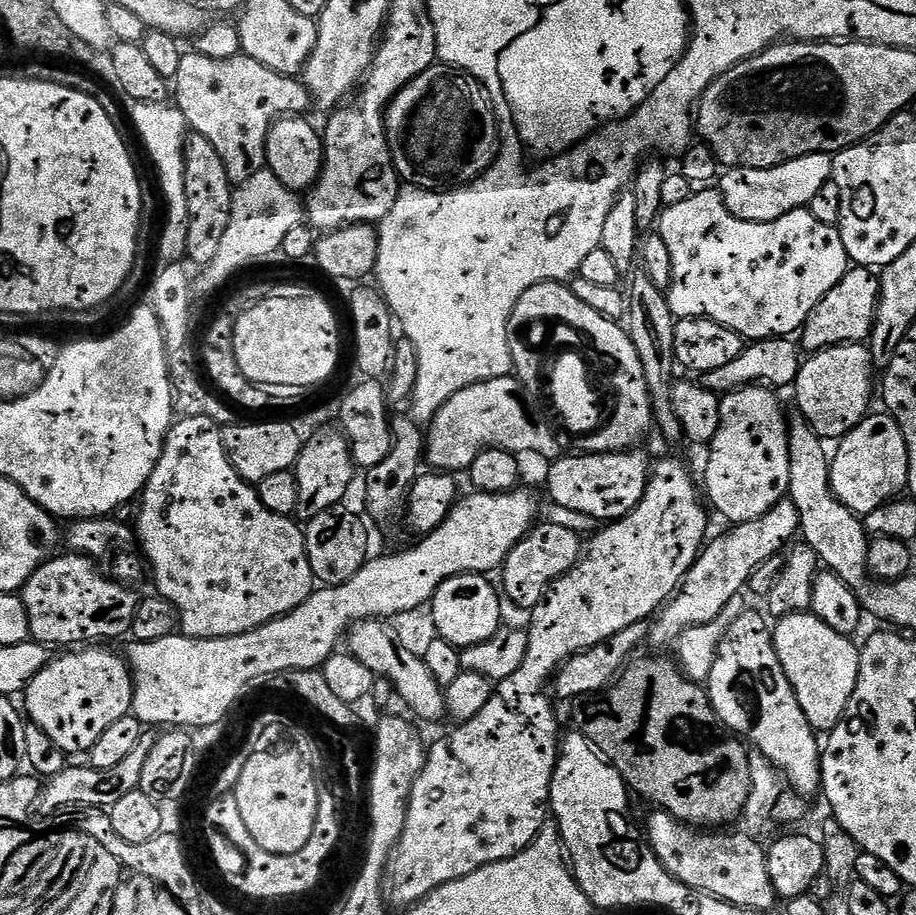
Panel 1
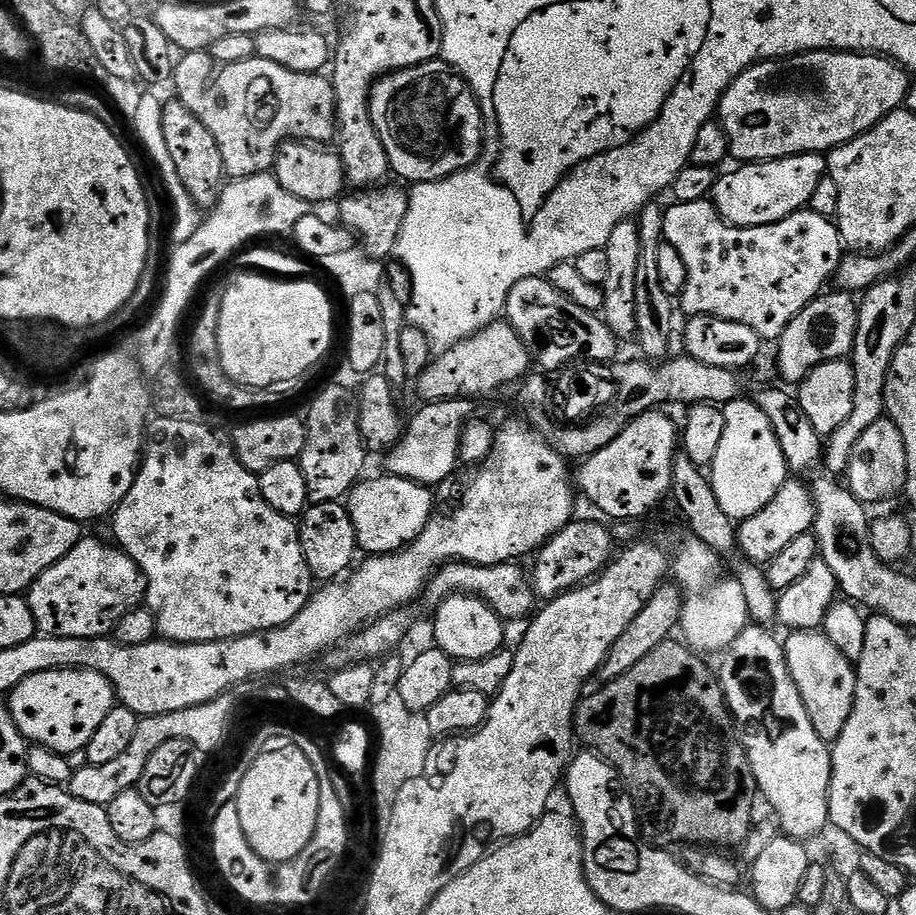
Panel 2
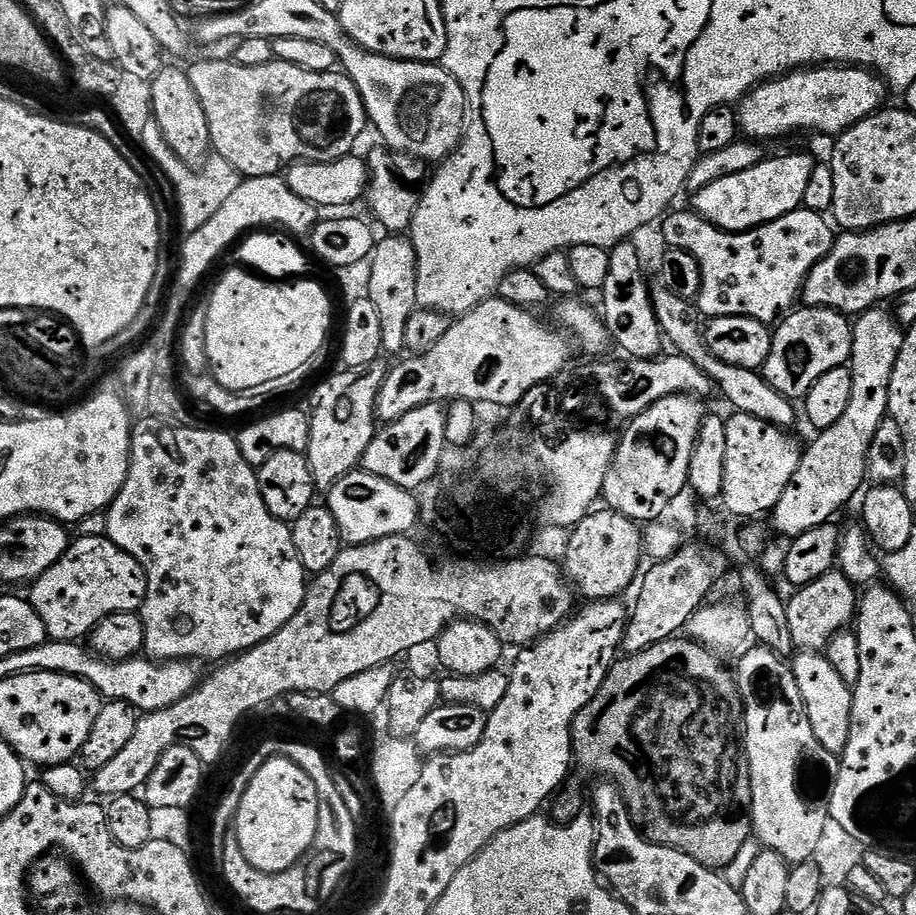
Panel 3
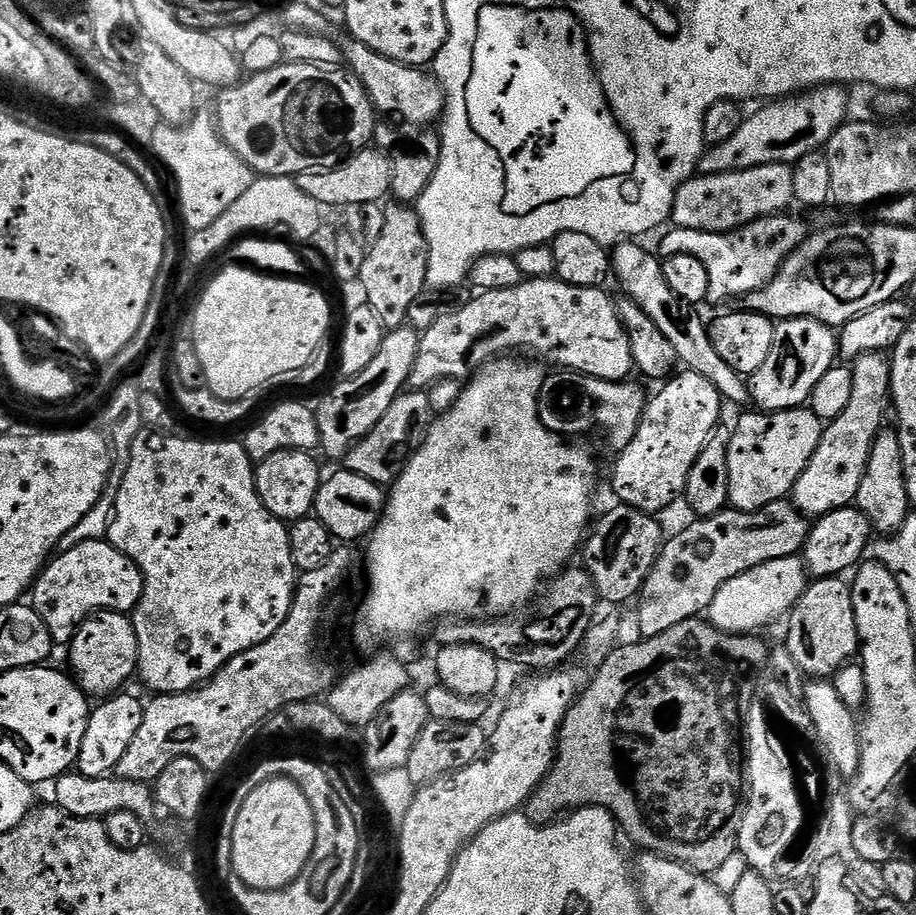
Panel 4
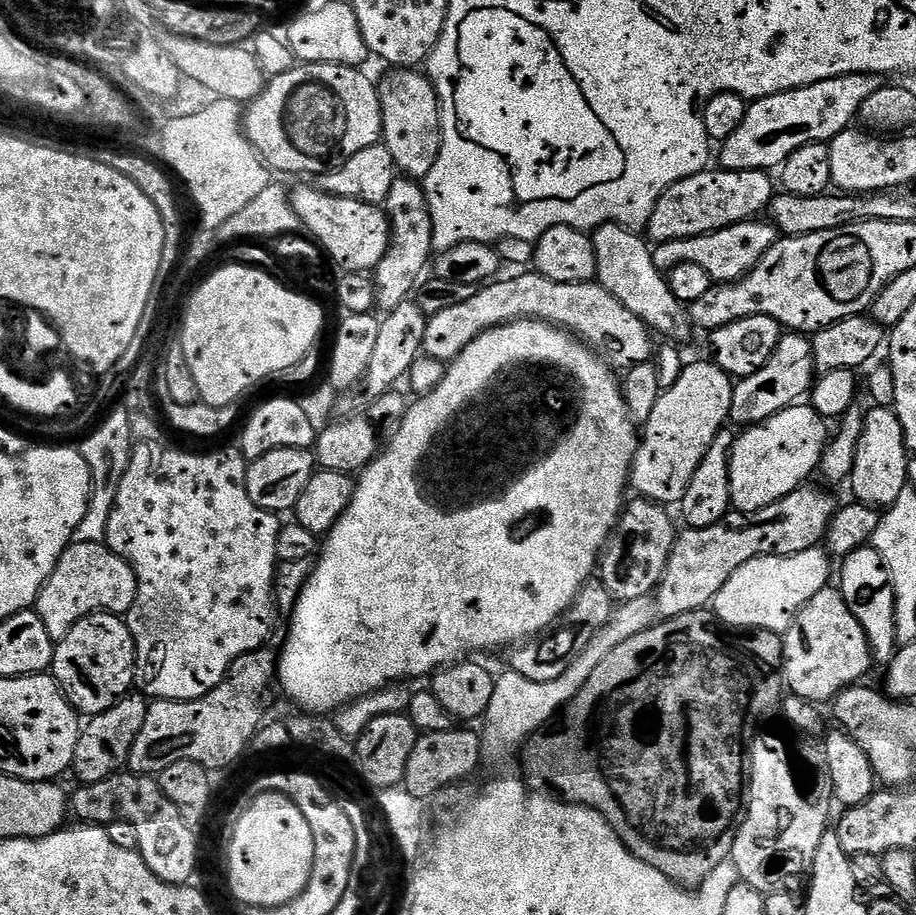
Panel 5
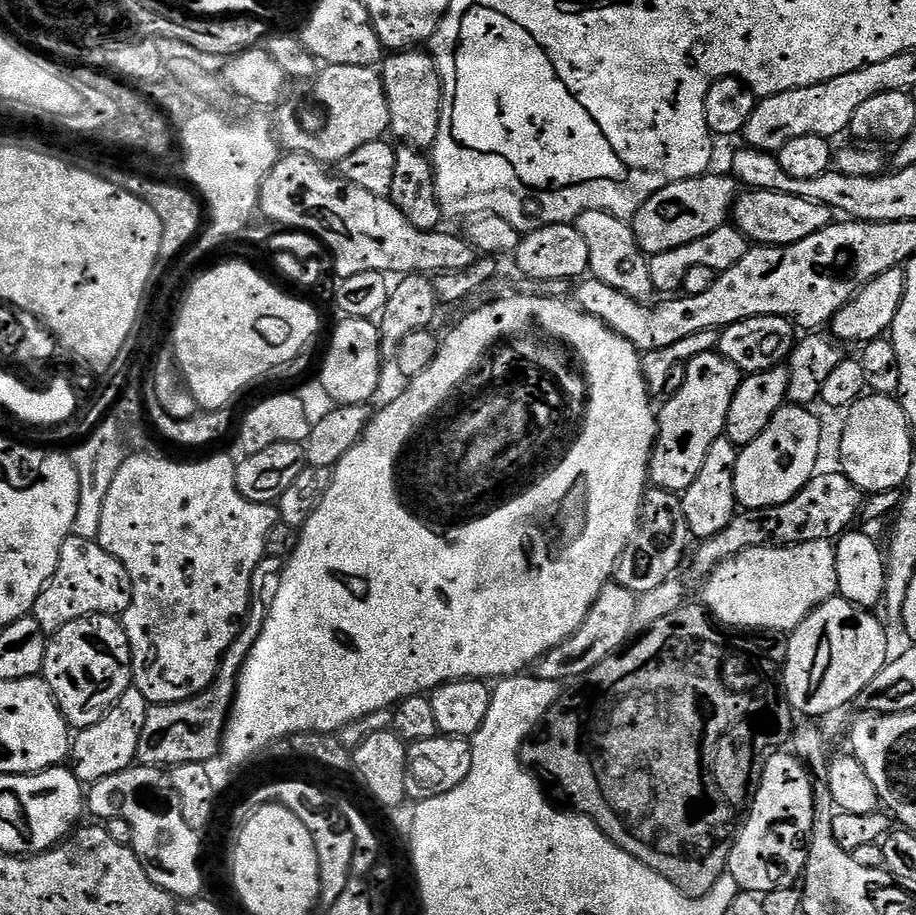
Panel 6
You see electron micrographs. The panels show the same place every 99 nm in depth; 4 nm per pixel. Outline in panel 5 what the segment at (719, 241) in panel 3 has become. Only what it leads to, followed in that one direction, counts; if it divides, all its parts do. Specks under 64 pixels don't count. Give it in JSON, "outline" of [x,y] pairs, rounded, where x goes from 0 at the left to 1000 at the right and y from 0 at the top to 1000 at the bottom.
{"outline":[[[829,239],[812,240],[801,247],[793,247],[783,254],[776,254],[770,258],[758,260],[745,260],[733,262],[726,267],[716,267],[712,271],[714,291],[723,298],[730,298],[742,289],[761,289],[766,295],[785,299],[785,297],[803,297],[799,299],[811,299],[818,297],[822,291],[845,269],[849,261],[849,255],[842,244],[829,245]]]}

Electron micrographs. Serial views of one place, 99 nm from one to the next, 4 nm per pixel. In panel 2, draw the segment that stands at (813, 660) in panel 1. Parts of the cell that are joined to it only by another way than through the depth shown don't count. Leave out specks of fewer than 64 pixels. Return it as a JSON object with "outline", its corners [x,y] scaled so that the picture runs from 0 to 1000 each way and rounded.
{"outline":[[[898,690],[865,691],[861,696],[861,699],[855,701],[856,718],[871,750],[871,758],[876,758],[880,780],[884,780],[884,789],[889,789],[893,807],[902,811],[912,811],[919,802],[919,798],[924,798],[924,789],[928,785],[928,776],[934,762],[934,732],[931,722],[926,721],[924,715],[919,715],[919,710],[915,710],[915,706],[910,706],[910,702],[906,702],[906,697],[900,695]]]}

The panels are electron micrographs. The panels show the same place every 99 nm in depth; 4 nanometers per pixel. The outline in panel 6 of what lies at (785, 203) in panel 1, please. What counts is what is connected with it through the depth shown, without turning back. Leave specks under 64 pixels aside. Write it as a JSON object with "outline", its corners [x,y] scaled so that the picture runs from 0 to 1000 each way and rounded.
{"outline":[[[770,190],[745,199],[736,199],[718,208],[718,212],[710,215],[694,231],[688,244],[697,269],[704,278],[713,280],[727,273],[736,273],[740,269],[749,269],[771,256],[779,256],[779,251],[796,244],[797,233],[806,213],[805,198],[795,190],[777,191]]]}

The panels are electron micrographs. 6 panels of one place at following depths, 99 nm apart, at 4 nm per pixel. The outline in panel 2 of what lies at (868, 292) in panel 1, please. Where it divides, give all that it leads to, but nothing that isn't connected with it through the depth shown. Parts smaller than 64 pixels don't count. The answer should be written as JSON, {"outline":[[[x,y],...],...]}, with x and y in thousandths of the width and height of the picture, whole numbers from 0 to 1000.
{"outline":[[[912,318],[896,321],[885,328],[852,366],[849,373],[852,381],[847,385],[847,398],[852,401],[852,411],[857,415],[853,416],[857,421],[872,422],[893,400],[907,393],[929,390],[937,356],[937,332],[931,320]]]}

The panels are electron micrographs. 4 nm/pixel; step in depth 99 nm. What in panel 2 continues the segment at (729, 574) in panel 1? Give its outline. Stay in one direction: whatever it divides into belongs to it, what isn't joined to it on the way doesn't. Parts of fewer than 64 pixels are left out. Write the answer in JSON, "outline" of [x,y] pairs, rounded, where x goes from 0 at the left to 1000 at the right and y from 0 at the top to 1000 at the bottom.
{"outline":[[[860,523],[849,536],[849,540],[845,540],[845,544],[841,549],[836,549],[836,553],[832,553],[832,557],[828,557],[828,562],[807,569],[803,579],[803,592],[807,607],[812,607],[809,609],[811,609],[813,613],[831,619],[837,617],[838,613],[844,612],[861,592],[867,592],[867,588],[888,580],[891,570],[891,551],[886,548],[886,536],[881,528],[872,529],[869,525],[872,523]]]}

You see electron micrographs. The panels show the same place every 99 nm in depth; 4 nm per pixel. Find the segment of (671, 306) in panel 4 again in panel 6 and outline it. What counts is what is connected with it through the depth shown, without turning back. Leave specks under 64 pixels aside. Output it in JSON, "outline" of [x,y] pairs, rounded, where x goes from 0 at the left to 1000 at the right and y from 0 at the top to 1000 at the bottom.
{"outline":[[[640,230],[627,244],[640,264],[640,273],[644,273],[642,297],[645,305],[662,308],[662,313],[670,313],[670,317],[679,317],[679,321],[693,328],[707,330],[713,327],[707,280],[697,269],[687,242],[657,230]]]}

